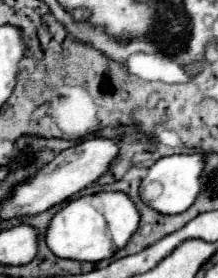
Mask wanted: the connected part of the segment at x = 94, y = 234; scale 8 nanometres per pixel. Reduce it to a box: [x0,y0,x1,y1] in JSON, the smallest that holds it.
[47,191,141,261]

